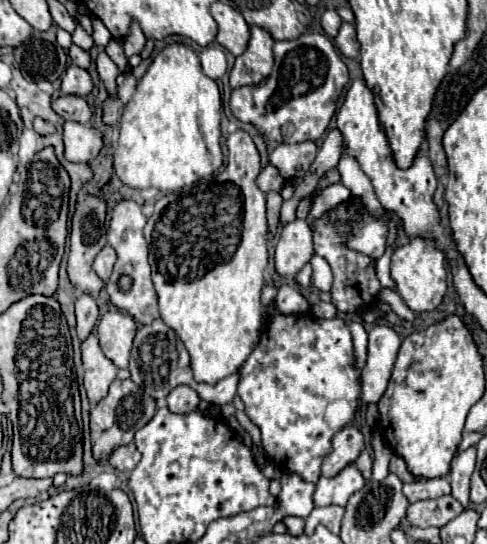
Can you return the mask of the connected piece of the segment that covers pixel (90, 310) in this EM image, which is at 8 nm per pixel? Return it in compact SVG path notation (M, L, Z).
M82 294L76 302L76 320L78 320L78 336L84 340L98 320L98 304L92 294Z

